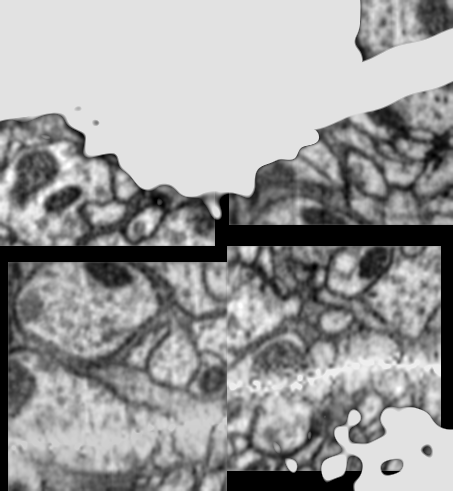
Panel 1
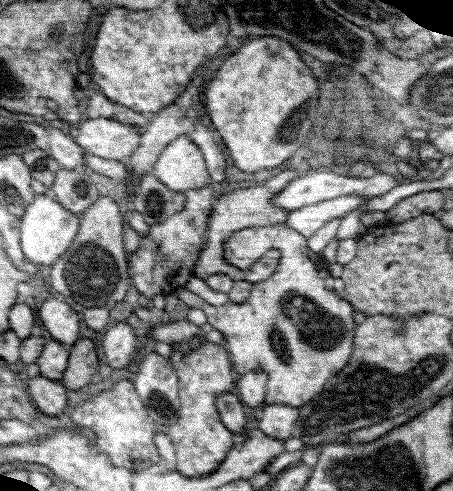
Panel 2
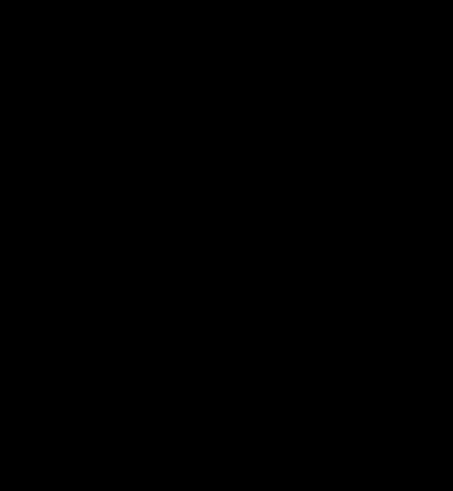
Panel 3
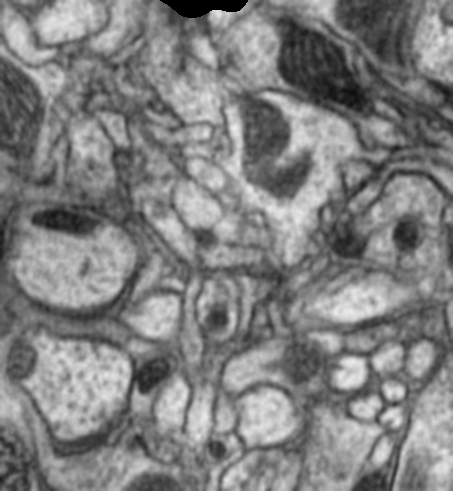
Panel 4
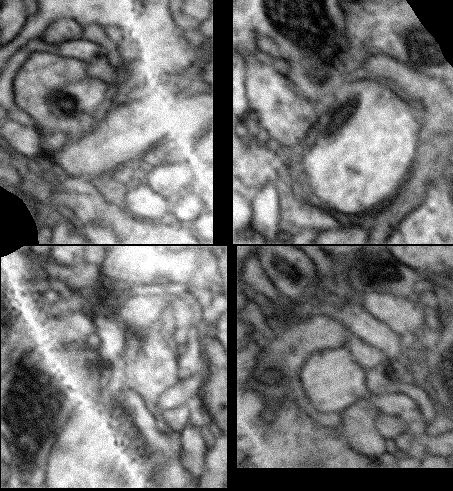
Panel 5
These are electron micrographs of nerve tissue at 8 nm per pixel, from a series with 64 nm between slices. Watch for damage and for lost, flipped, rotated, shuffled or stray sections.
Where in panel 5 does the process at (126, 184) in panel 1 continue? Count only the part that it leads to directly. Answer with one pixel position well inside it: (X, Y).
(9, 21)

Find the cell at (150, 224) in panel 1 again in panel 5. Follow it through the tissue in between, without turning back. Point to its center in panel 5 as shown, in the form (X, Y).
(84, 51)

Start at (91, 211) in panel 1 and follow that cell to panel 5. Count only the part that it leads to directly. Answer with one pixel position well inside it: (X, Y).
(62, 31)

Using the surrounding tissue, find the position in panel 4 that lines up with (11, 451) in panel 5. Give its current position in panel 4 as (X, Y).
(359, 81)

